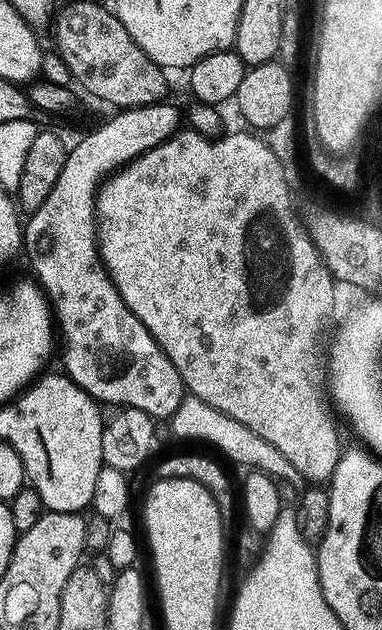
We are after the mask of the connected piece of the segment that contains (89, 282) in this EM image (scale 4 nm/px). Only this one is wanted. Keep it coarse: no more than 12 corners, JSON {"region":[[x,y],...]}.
{"region":[[115,112],[69,146],[24,253],[95,401],[170,419],[178,369],[98,253],[107,177],[184,125]]}

